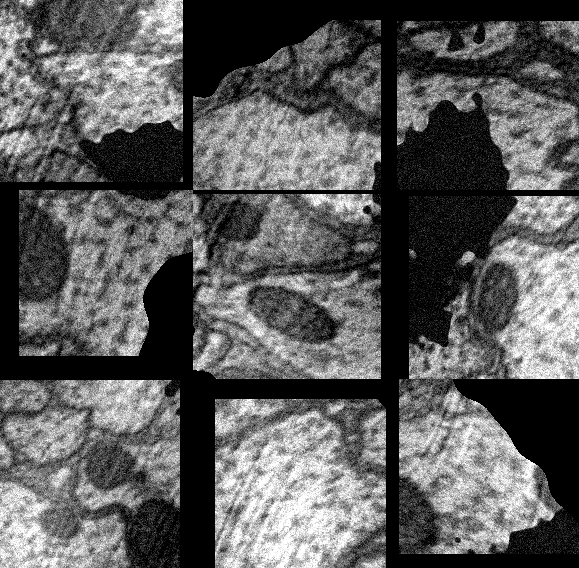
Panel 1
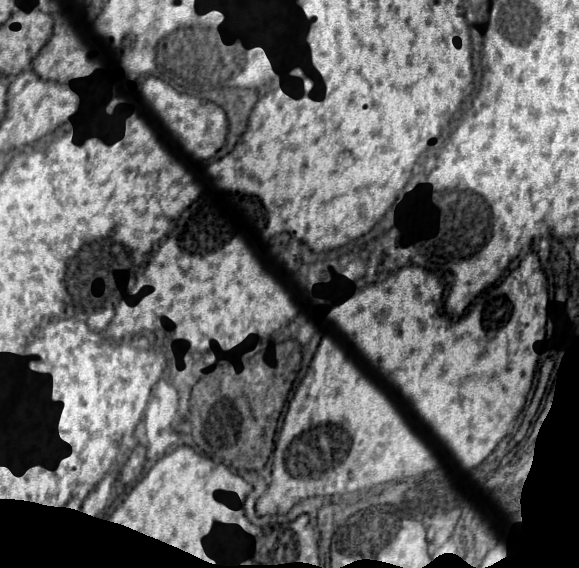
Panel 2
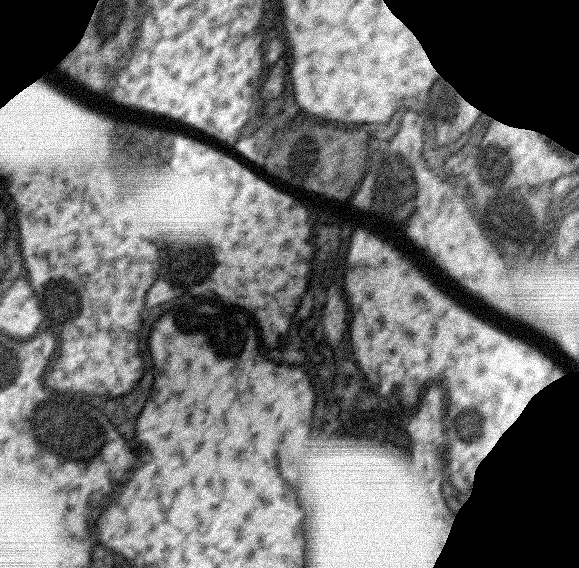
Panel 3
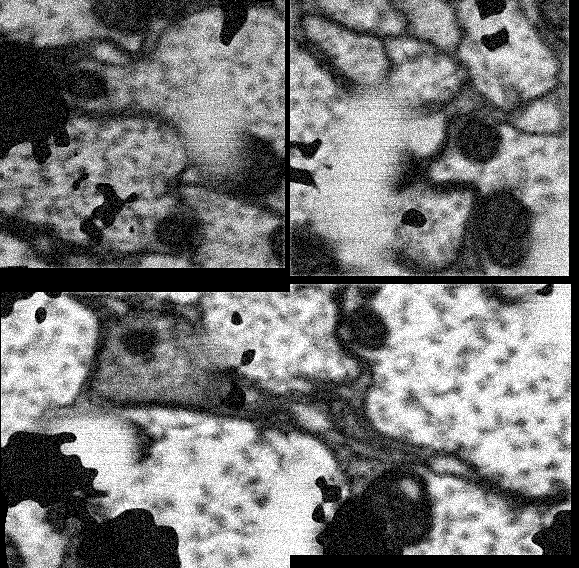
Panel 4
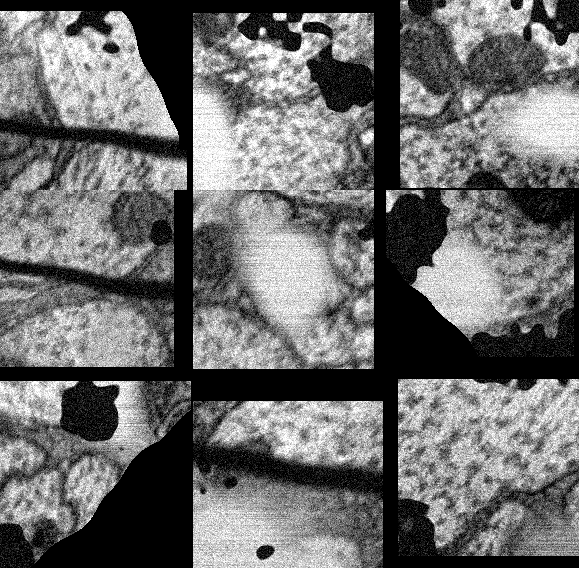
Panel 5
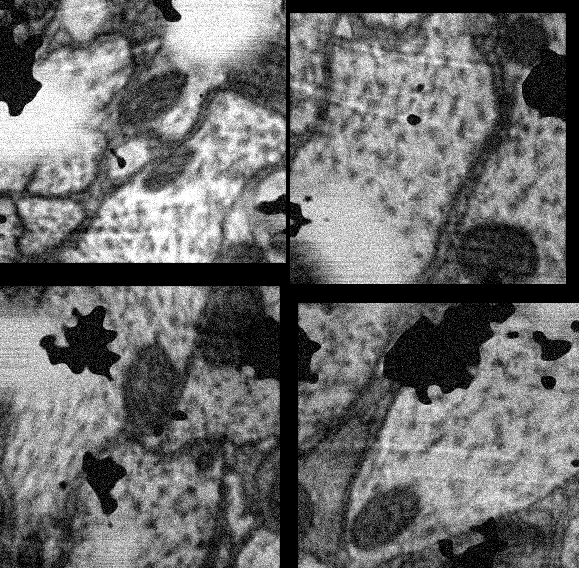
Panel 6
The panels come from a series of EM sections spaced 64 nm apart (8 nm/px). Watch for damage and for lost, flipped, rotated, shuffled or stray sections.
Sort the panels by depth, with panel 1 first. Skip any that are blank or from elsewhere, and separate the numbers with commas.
1, 2, 6, 5, 3, 4

